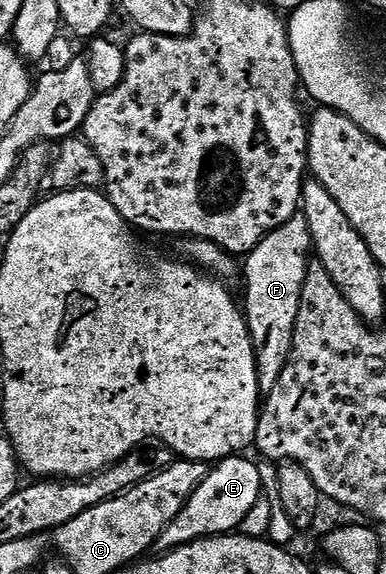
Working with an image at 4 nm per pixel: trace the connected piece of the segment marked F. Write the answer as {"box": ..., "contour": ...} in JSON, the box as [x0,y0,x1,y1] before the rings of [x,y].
{"box":[241,218,313,393],"contour":[[[303,218],[285,221],[269,233],[247,256],[241,275],[247,278],[245,314],[247,328],[253,341],[259,390],[266,393],[281,381],[281,373],[291,356],[293,333],[297,325],[297,309],[301,305],[301,289],[305,285],[307,267],[313,262],[309,225]]]}

